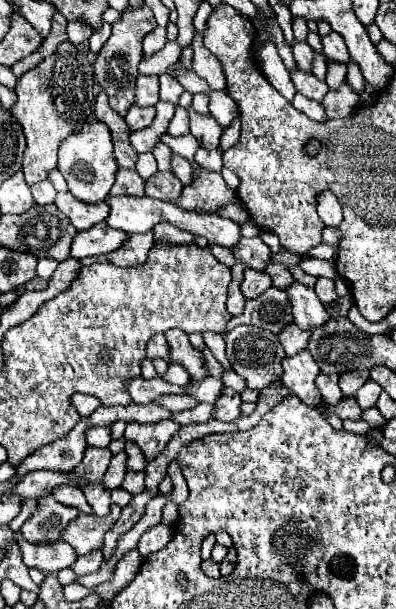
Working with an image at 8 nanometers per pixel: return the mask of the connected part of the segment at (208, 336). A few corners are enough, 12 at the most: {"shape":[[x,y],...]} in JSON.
{"shape":[[203,332],[205,346],[219,364],[233,370],[225,356],[225,340],[221,334]]}

